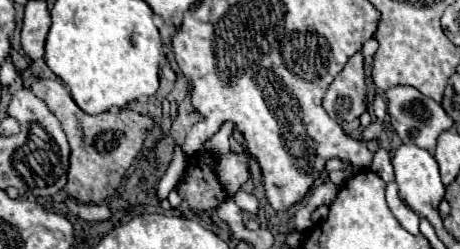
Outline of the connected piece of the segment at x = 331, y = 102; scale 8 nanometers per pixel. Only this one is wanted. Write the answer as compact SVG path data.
M355 53L327 89L323 109L329 113L329 117L337 119L339 123L345 123L357 119L365 111L363 99L365 99L363 57L361 53Z

